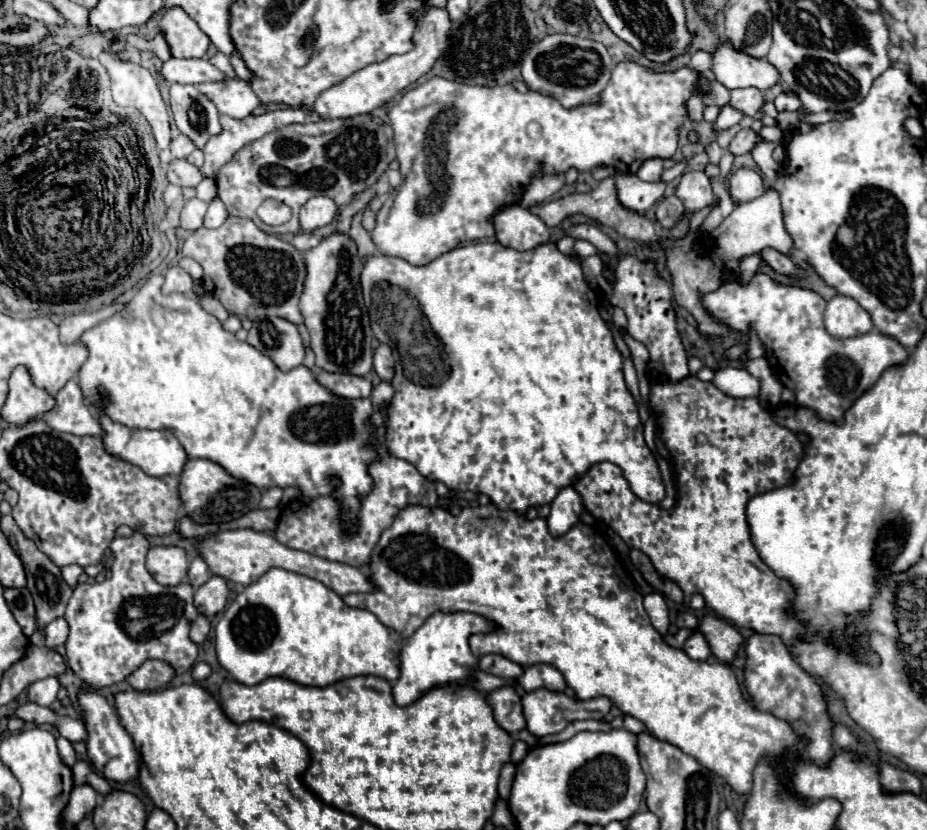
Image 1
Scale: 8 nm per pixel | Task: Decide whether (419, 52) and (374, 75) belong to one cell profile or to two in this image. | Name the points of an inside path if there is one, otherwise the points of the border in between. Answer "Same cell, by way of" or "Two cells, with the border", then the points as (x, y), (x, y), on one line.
Same cell, by way of (380, 86)

